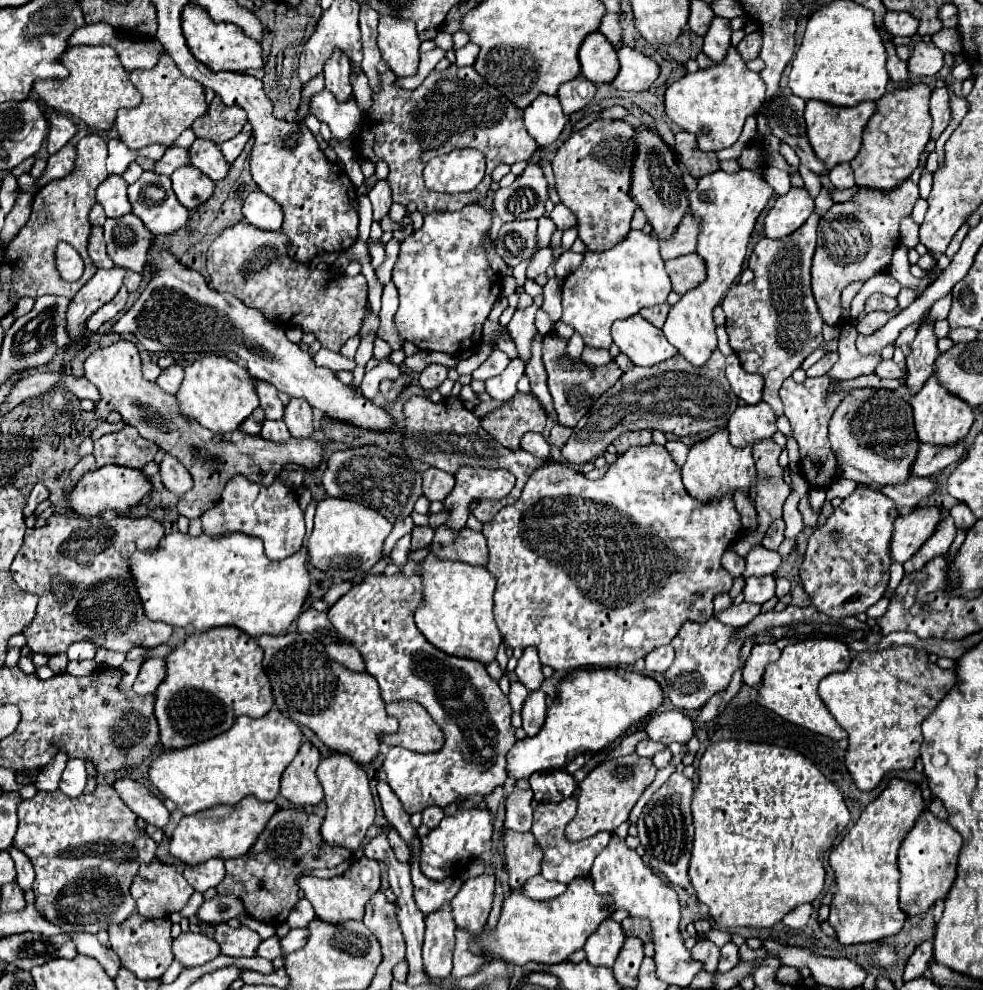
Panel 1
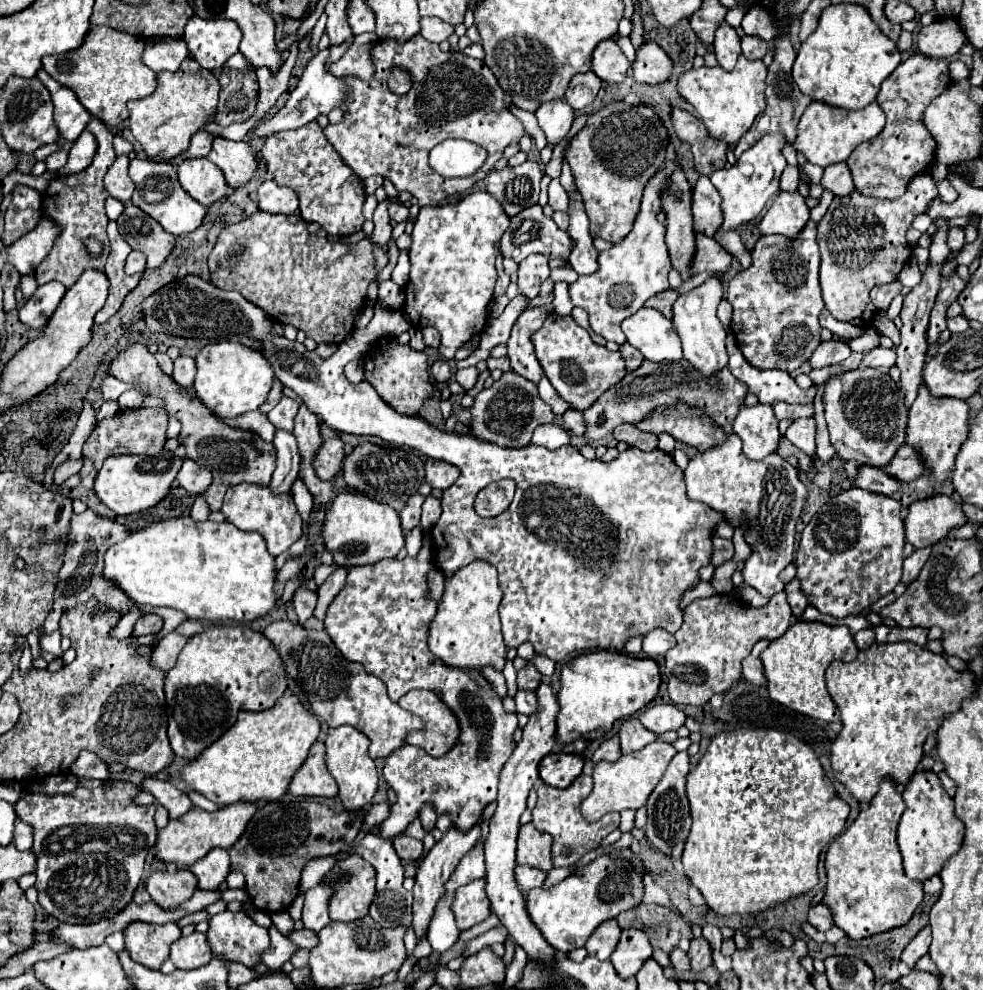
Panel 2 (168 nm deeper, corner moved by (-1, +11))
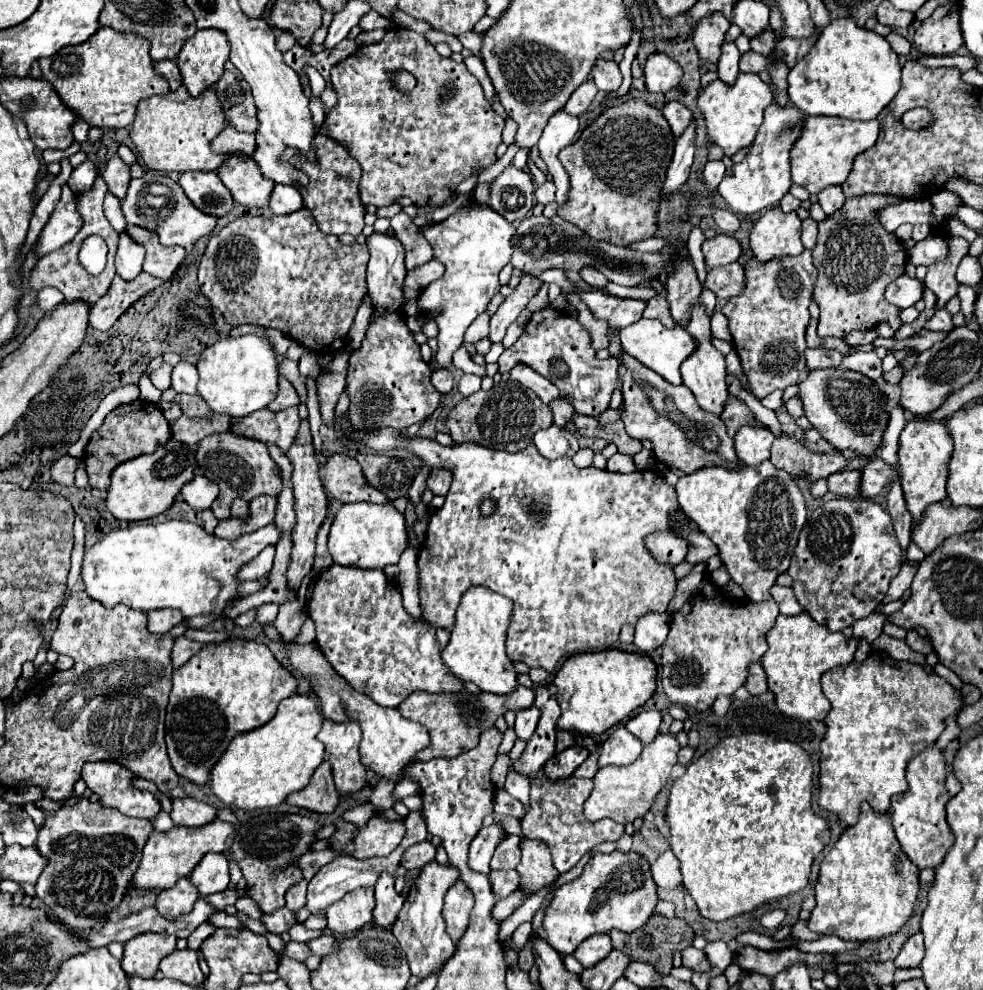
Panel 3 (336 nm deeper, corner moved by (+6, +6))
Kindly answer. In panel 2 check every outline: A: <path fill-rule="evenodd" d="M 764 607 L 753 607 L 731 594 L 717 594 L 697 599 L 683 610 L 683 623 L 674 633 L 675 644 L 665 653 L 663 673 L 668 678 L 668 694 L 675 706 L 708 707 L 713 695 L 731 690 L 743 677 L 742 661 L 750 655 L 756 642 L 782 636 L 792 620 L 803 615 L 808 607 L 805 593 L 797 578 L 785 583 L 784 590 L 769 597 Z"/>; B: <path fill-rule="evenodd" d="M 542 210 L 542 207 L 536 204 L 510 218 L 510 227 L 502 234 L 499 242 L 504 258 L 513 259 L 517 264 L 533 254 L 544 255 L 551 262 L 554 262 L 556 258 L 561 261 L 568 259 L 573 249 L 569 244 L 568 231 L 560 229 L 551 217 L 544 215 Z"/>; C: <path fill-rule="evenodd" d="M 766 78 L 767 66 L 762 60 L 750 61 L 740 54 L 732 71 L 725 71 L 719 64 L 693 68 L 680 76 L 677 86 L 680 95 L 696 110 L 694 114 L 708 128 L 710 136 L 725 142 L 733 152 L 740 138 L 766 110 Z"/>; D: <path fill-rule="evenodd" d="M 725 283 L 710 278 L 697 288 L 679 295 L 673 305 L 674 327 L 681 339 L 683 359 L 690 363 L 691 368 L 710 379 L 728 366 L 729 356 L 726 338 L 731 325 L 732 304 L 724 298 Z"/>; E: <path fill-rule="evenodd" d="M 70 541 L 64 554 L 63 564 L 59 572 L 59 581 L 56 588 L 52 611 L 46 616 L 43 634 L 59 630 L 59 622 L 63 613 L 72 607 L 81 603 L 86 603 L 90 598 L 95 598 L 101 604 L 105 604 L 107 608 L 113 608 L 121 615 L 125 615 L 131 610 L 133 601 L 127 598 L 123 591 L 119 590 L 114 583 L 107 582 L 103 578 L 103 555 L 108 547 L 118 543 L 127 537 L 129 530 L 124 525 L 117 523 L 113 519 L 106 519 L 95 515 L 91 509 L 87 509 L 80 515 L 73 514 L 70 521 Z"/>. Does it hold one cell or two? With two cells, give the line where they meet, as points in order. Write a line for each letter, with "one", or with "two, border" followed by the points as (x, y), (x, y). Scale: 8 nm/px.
A: two, border (784, 590), (789, 609), (794, 618)
B: one
C: one
D: two, border (723, 297), (717, 306), (716, 315), (718, 320), (727, 329)
E: one

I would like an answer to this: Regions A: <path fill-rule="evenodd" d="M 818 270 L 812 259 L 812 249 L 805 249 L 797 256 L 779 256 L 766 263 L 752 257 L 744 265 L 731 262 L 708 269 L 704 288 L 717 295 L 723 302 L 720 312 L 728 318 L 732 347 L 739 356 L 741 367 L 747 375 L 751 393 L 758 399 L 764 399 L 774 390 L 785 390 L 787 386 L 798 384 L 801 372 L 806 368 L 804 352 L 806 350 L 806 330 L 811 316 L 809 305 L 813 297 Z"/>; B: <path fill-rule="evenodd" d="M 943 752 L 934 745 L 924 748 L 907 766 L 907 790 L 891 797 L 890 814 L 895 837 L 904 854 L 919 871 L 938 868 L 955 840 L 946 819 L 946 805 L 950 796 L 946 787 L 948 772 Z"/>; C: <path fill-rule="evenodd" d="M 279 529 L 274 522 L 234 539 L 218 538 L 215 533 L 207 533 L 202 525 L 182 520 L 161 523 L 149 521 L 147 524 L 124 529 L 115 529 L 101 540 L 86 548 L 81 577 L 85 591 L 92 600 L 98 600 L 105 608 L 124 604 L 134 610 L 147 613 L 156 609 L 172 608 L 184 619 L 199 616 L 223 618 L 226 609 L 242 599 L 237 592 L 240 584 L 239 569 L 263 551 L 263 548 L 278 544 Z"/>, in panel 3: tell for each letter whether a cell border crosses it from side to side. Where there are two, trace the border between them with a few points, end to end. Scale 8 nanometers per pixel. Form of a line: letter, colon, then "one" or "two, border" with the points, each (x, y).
A: two, border (743, 265), (744, 281), (740, 292), (723, 302)
B: one
C: one

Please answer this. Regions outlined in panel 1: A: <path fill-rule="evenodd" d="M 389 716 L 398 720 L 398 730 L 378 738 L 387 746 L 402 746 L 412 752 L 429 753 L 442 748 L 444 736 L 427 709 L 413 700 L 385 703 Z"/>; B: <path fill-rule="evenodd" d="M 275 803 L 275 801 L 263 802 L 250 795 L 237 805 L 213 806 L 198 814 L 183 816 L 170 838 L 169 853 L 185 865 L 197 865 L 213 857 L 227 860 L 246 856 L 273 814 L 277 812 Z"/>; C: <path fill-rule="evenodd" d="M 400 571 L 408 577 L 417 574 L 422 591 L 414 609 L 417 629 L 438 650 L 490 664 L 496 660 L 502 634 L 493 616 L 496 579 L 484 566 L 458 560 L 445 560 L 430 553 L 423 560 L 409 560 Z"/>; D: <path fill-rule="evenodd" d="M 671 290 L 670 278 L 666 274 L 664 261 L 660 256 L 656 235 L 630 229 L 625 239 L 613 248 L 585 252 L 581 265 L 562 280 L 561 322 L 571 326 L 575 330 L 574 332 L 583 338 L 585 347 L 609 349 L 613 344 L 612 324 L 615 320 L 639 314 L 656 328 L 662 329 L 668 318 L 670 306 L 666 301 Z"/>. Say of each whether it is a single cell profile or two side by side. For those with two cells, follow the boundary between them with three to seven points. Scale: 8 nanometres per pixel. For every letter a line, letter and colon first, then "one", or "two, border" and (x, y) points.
A: one
B: one
C: one
D: two, border (665, 300), (663, 303), (643, 307), (638, 313)

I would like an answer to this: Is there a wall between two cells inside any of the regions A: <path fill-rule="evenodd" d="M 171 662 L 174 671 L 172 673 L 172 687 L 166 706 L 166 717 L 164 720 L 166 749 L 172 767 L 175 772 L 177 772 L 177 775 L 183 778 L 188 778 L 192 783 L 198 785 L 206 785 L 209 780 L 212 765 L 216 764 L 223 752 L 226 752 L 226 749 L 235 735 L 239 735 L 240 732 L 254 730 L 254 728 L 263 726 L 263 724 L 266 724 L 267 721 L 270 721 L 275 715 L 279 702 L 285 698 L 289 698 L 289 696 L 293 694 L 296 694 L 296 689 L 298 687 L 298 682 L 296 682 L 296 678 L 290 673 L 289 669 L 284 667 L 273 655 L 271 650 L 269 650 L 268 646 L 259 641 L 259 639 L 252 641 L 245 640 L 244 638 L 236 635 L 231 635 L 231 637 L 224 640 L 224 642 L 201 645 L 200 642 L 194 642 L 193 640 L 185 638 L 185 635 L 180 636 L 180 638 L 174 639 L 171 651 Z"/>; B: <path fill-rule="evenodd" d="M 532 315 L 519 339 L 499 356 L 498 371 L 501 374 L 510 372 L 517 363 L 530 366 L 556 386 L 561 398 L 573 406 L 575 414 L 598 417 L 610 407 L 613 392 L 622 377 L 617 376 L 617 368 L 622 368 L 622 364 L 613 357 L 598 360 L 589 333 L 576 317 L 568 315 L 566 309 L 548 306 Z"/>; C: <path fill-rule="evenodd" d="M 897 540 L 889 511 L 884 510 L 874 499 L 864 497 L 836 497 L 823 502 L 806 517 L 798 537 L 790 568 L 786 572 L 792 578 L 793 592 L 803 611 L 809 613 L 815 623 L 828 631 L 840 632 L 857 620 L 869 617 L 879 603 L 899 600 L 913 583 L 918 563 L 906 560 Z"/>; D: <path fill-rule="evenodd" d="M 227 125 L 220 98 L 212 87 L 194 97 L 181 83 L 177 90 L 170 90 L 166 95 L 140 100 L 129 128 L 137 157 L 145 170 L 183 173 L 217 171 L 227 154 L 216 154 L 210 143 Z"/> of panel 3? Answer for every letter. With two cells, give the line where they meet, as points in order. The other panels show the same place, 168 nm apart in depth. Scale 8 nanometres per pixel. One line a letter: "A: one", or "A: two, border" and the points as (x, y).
A: two, border (202, 645), (186, 662), (174, 669)
B: one
C: two, border (905, 559), (900, 564), (898, 573), (888, 585), (882, 599), (883, 602)
D: one

